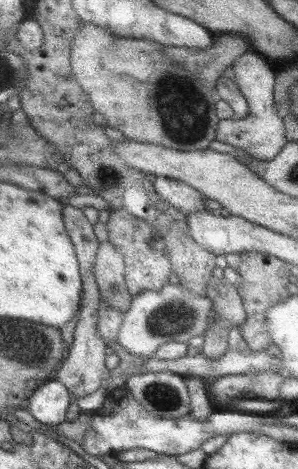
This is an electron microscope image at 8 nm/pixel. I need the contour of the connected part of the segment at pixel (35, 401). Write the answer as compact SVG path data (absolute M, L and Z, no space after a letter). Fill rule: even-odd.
M51 379L37 386L27 400L26 411L39 423L58 425L65 422L69 392L60 381Z

